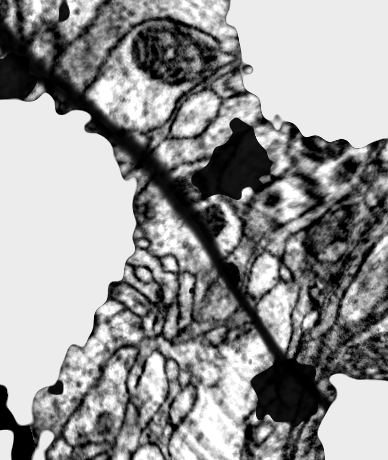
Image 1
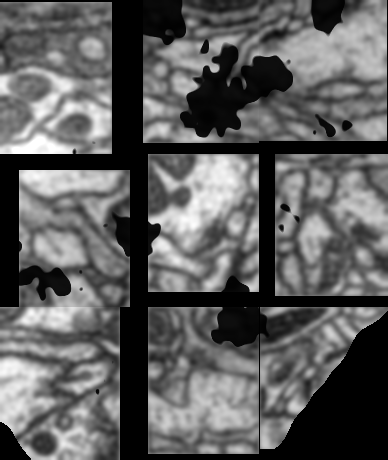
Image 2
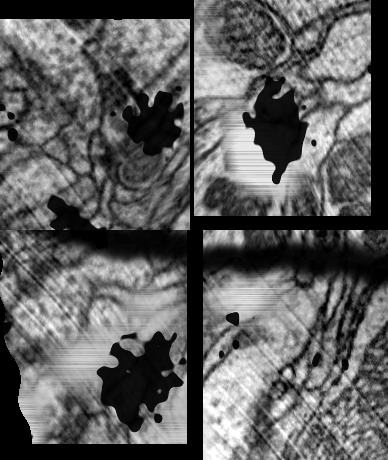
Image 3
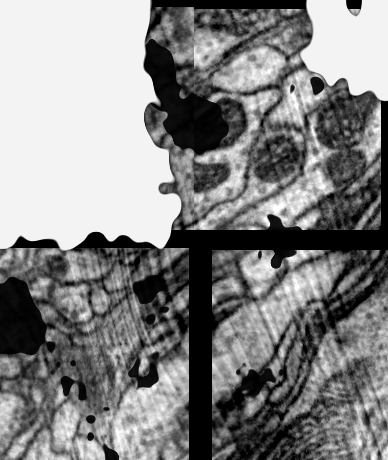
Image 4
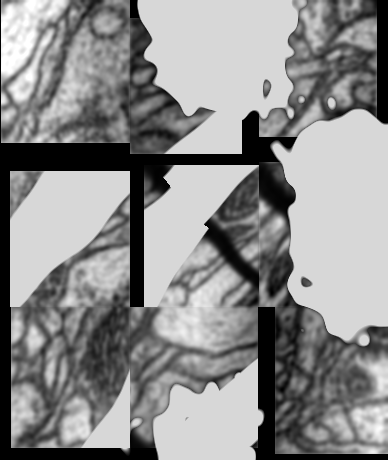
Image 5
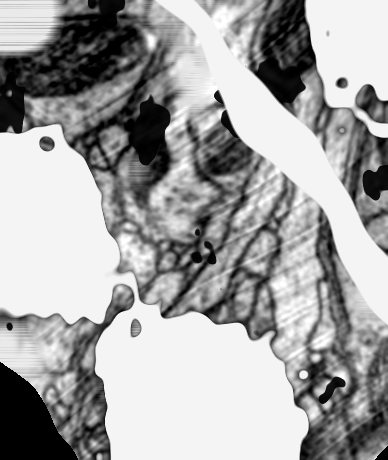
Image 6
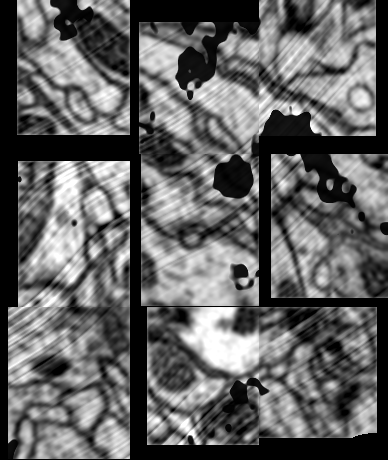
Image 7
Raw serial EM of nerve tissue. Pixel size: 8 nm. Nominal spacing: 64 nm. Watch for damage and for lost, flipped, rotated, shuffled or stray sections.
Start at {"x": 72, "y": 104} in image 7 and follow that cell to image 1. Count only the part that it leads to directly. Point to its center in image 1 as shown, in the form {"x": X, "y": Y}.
{"x": 194, "y": 116}

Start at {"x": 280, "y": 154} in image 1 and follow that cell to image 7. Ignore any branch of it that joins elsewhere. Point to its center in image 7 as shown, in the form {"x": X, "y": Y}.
{"x": 64, "y": 64}

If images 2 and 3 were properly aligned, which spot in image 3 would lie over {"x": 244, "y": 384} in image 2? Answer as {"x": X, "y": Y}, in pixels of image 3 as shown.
{"x": 25, "y": 208}

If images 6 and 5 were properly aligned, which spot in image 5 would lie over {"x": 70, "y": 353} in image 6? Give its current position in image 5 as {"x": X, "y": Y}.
{"x": 320, "y": 355}

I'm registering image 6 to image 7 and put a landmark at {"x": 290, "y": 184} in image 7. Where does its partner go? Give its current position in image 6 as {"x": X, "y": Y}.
{"x": 247, "y": 273}

